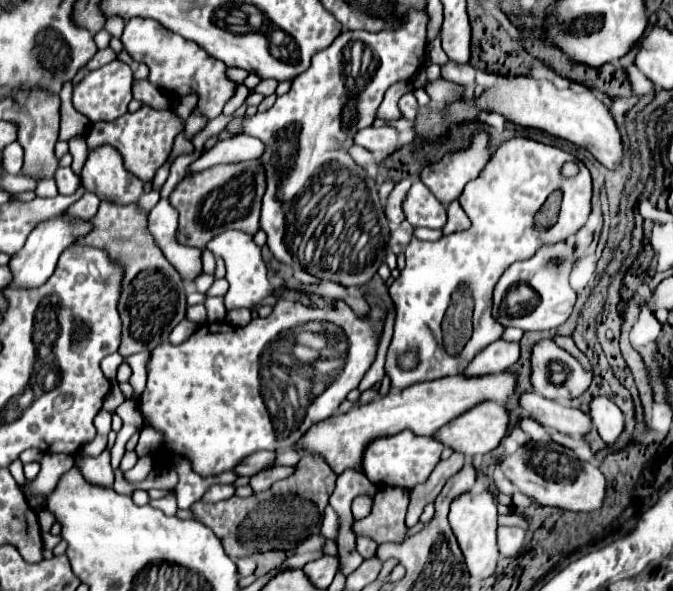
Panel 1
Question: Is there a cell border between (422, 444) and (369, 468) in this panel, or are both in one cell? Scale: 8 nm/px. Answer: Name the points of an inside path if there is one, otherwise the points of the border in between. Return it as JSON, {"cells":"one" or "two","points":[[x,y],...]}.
{"cells":"one","points":[[406,453],[389,461]]}

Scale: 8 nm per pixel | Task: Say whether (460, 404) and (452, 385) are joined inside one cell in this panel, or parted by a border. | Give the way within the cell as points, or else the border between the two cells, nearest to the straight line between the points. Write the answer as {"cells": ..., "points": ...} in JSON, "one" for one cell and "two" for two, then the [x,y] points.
{"cells":"one","points":[[457,395]]}

